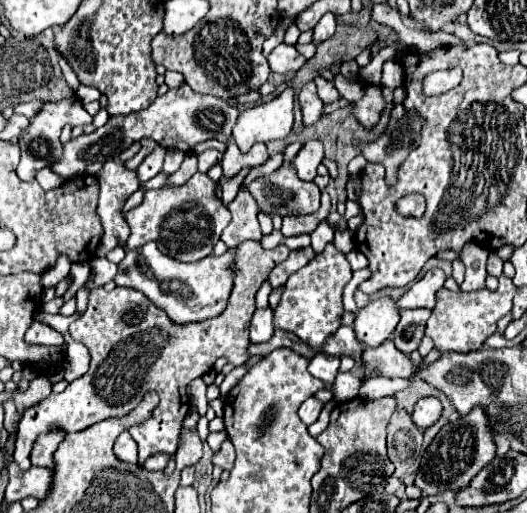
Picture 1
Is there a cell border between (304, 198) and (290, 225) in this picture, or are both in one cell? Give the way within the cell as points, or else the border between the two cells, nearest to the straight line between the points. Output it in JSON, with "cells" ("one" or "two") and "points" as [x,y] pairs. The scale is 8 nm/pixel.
{"cells":"two","points":[[283,219],[291,215],[303,216],[317,212],[320,209],[321,192]]}

